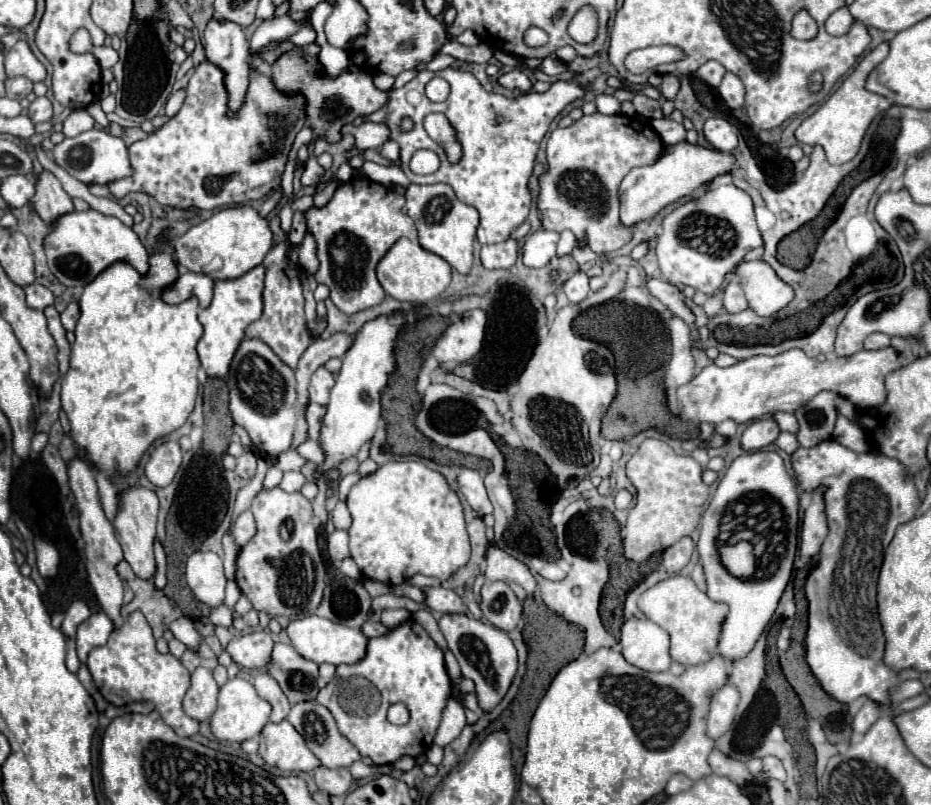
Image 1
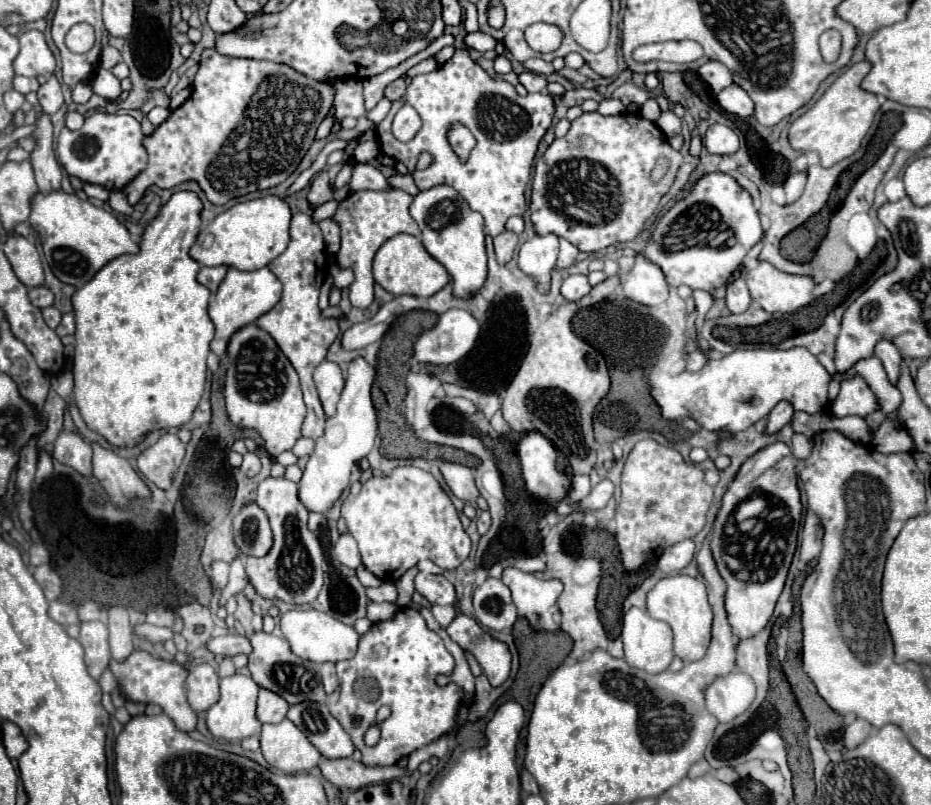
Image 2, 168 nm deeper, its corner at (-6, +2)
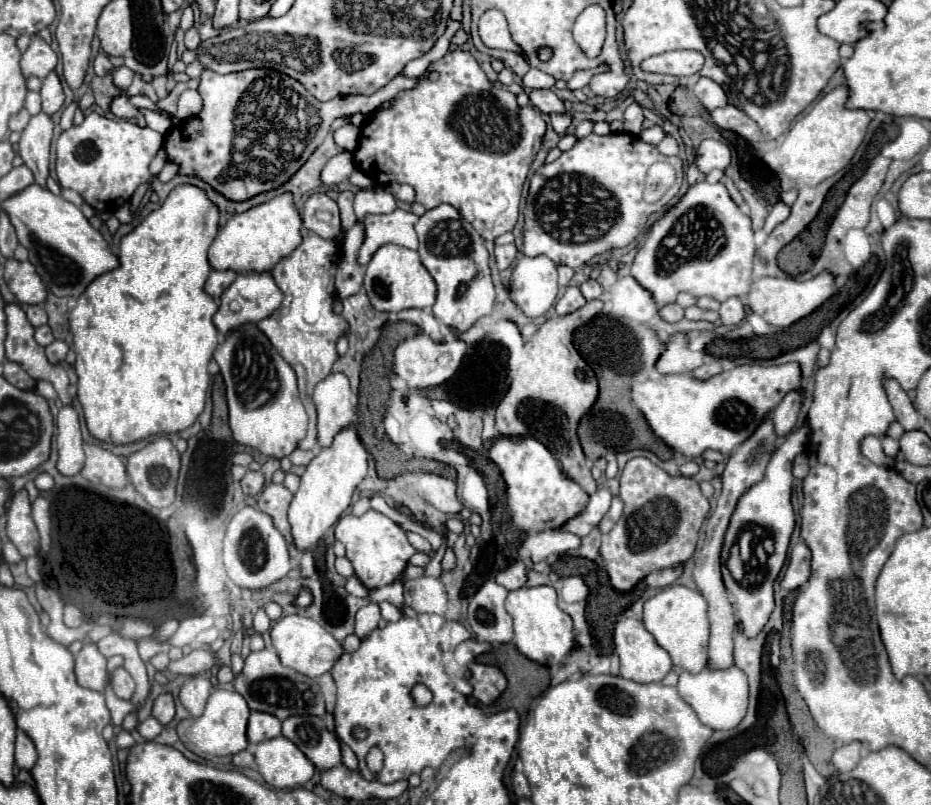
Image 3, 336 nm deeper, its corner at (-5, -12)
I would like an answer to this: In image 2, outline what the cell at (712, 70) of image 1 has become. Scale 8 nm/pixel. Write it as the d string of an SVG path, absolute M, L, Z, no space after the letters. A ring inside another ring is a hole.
M709 61L709 63L701 65L699 67L699 75L713 89L713 93L719 93L721 89L725 89L727 85L733 83L731 71L719 61Z

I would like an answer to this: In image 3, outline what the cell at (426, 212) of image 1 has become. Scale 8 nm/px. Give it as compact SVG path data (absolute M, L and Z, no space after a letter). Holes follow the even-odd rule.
M438 205L426 211L414 225L420 239L420 259L438 285L438 297L434 303L434 315L448 327L466 331L480 317L492 311L494 285L488 267L488 251L478 231L462 219L462 215L450 205Z

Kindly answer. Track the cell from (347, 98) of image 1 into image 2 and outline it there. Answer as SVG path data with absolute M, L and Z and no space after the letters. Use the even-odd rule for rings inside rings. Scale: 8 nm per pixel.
M383 97L383 99L367 113L367 119L373 121L373 125L379 125L379 123L385 119L385 115L389 113L389 109L391 109L391 103L389 103L389 99Z

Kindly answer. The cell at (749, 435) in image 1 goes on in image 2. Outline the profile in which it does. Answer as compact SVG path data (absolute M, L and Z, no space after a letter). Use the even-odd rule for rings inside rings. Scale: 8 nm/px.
M779 401L767 417L767 433L777 433L783 425L787 425L791 421L793 413L795 413L795 409L791 407L789 401Z

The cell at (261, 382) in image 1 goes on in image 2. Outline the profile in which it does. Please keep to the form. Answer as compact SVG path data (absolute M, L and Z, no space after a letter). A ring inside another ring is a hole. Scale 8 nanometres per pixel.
M253 323L241 327L229 339L225 403L229 419L237 427L255 429L265 439L265 449L273 457L289 451L301 437L301 425L307 409L299 387L299 375L273 337Z

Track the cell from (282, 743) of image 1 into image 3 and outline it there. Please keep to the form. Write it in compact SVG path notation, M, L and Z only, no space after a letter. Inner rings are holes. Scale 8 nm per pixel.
M282 735L258 743L254 757L262 779L276 789L304 785L316 771L312 761Z

